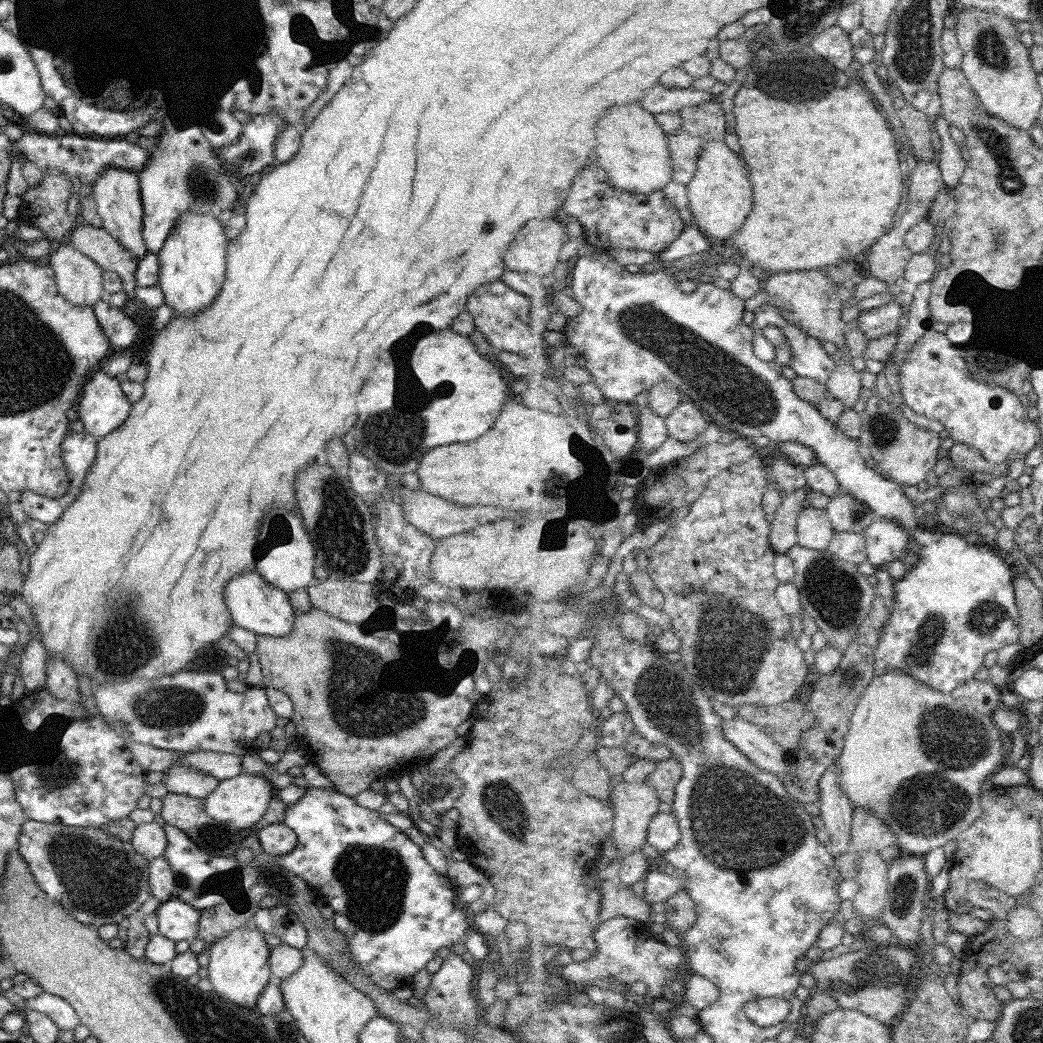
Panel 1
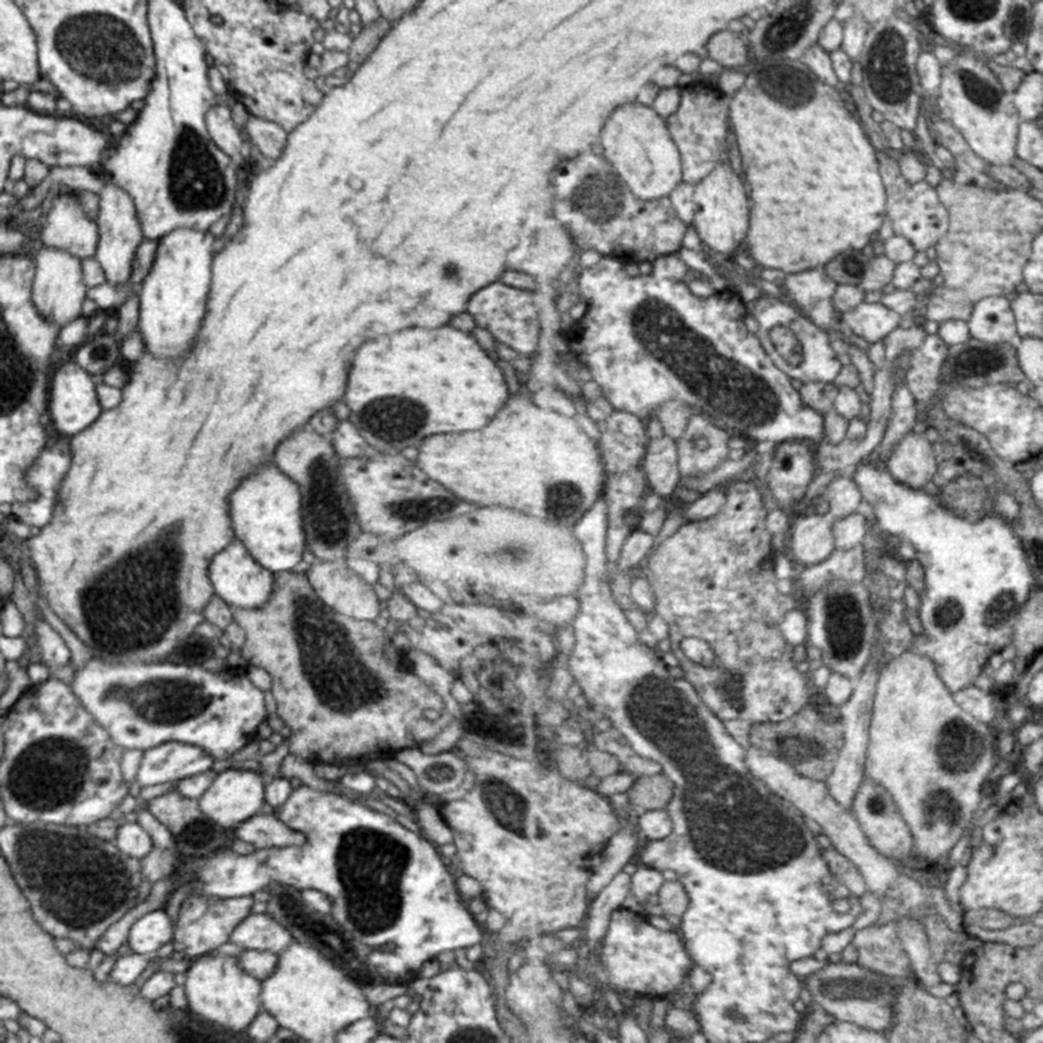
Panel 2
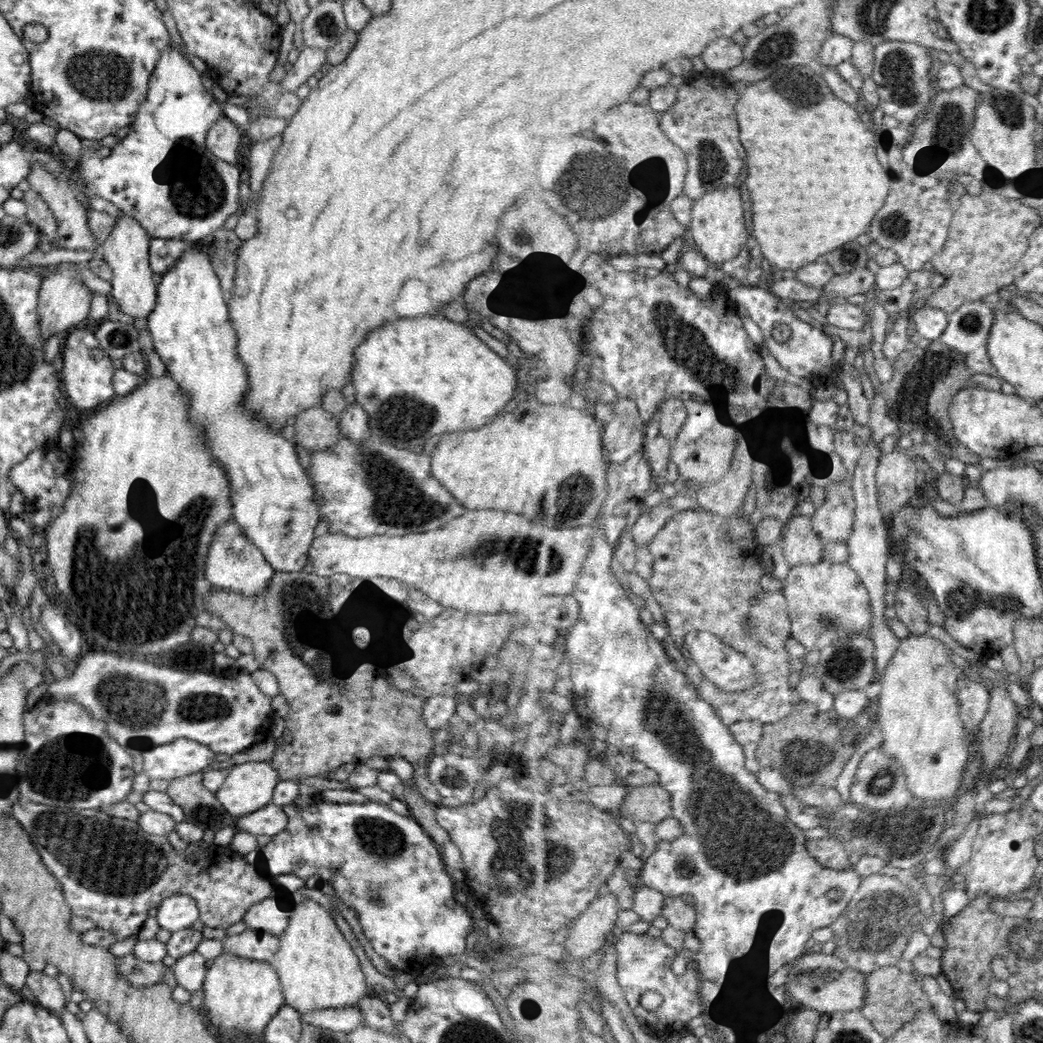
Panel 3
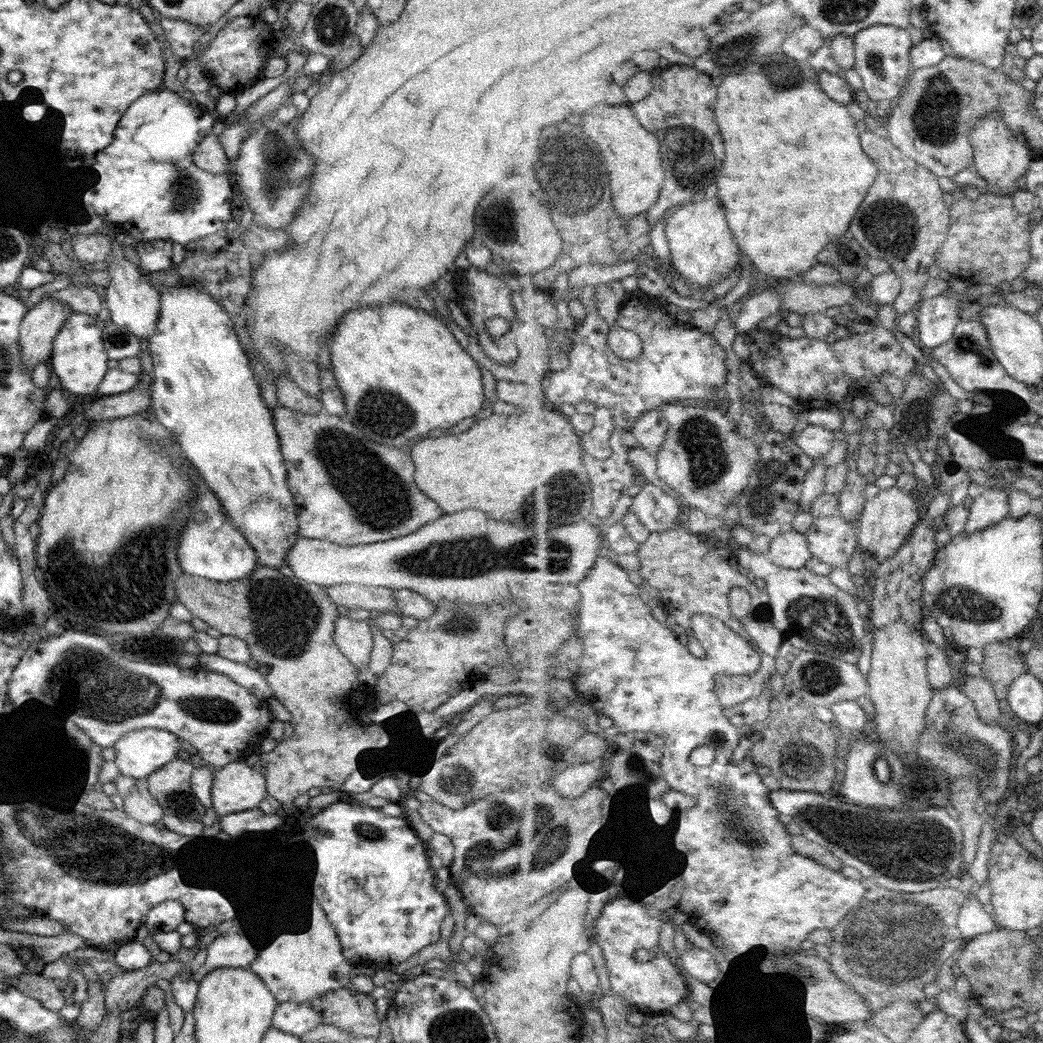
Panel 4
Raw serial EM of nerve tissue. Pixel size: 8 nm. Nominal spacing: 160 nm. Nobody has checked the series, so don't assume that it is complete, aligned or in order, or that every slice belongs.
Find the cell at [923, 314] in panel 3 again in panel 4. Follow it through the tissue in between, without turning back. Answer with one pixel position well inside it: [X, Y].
[937, 316]

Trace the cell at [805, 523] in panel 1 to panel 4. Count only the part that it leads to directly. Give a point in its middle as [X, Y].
[793, 550]

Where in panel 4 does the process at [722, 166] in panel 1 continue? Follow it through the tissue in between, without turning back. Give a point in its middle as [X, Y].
[703, 249]

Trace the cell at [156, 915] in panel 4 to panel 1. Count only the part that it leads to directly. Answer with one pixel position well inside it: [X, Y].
[177, 921]

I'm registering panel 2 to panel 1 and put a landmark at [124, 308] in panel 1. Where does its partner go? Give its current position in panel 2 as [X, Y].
[105, 306]

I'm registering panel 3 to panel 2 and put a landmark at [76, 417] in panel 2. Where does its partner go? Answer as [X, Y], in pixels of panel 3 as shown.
[95, 398]

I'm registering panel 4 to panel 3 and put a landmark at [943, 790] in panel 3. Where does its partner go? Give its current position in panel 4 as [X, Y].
[942, 810]

